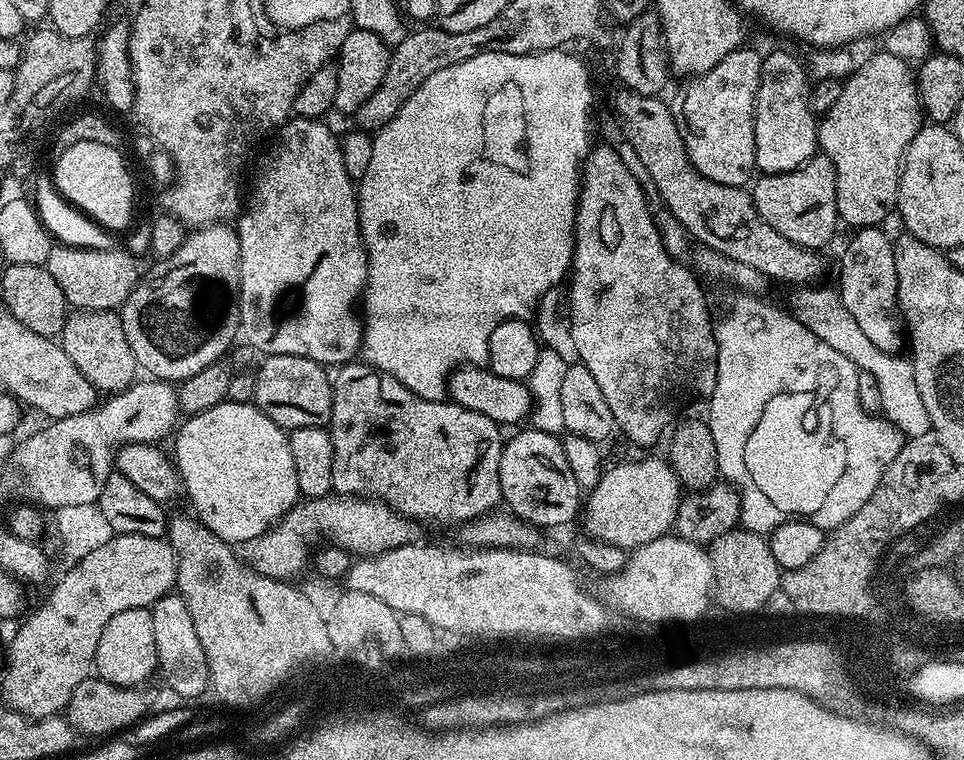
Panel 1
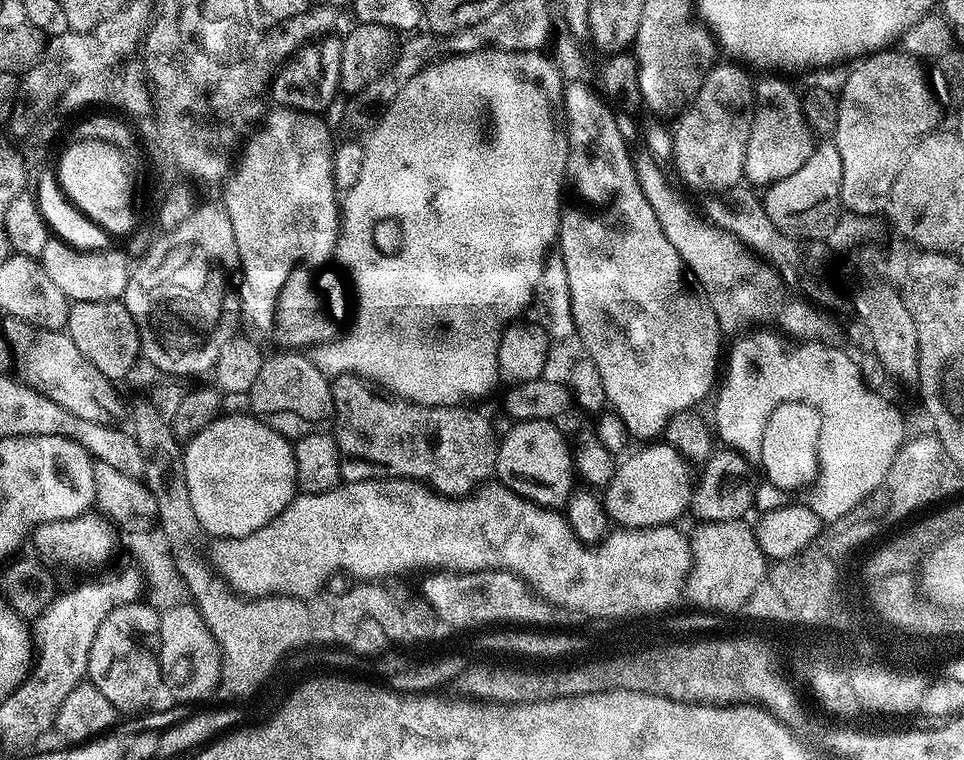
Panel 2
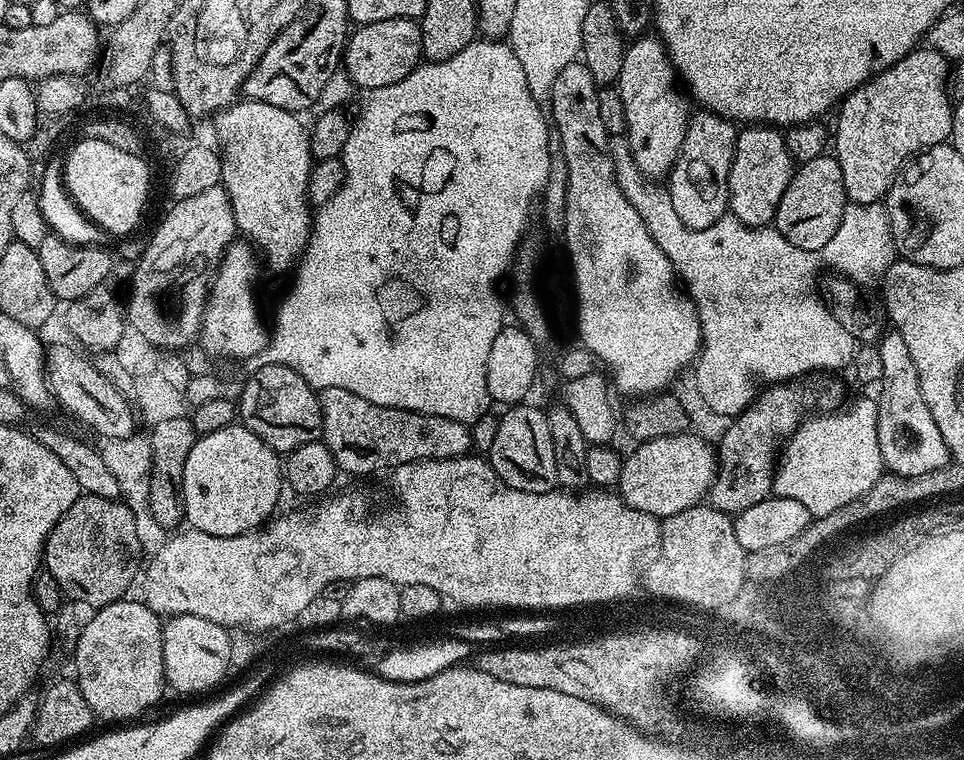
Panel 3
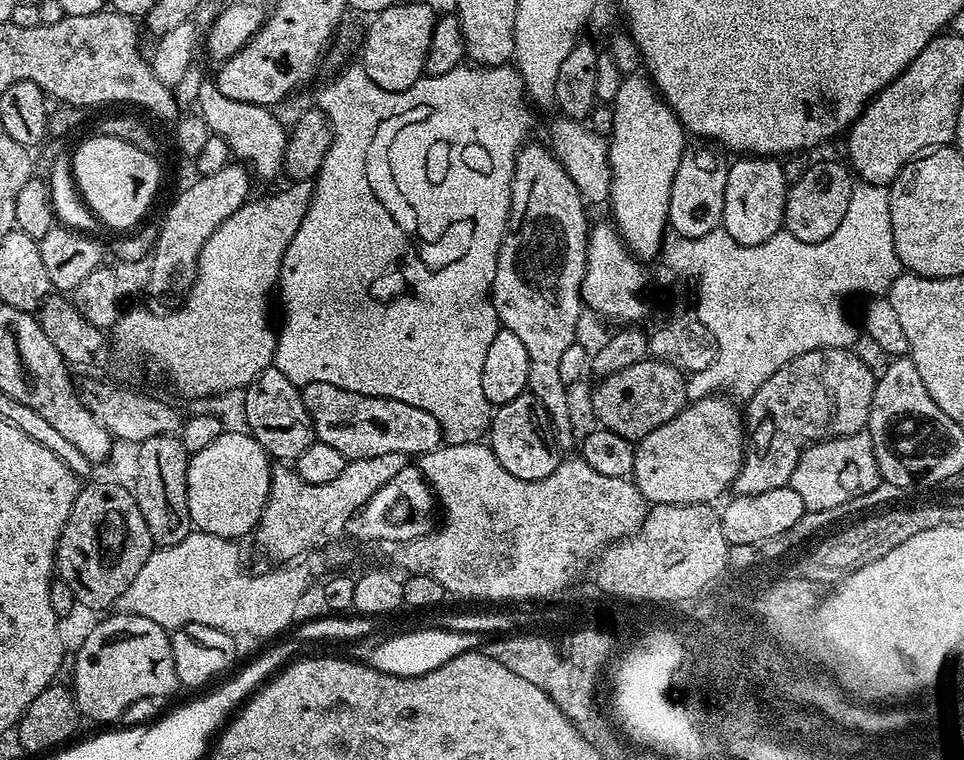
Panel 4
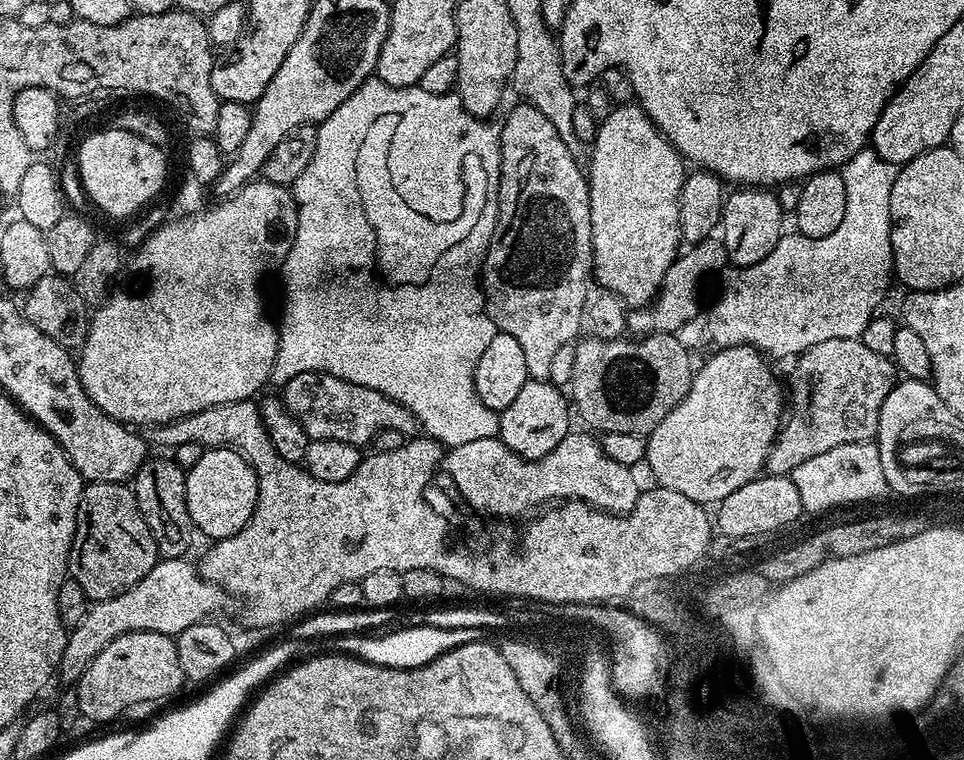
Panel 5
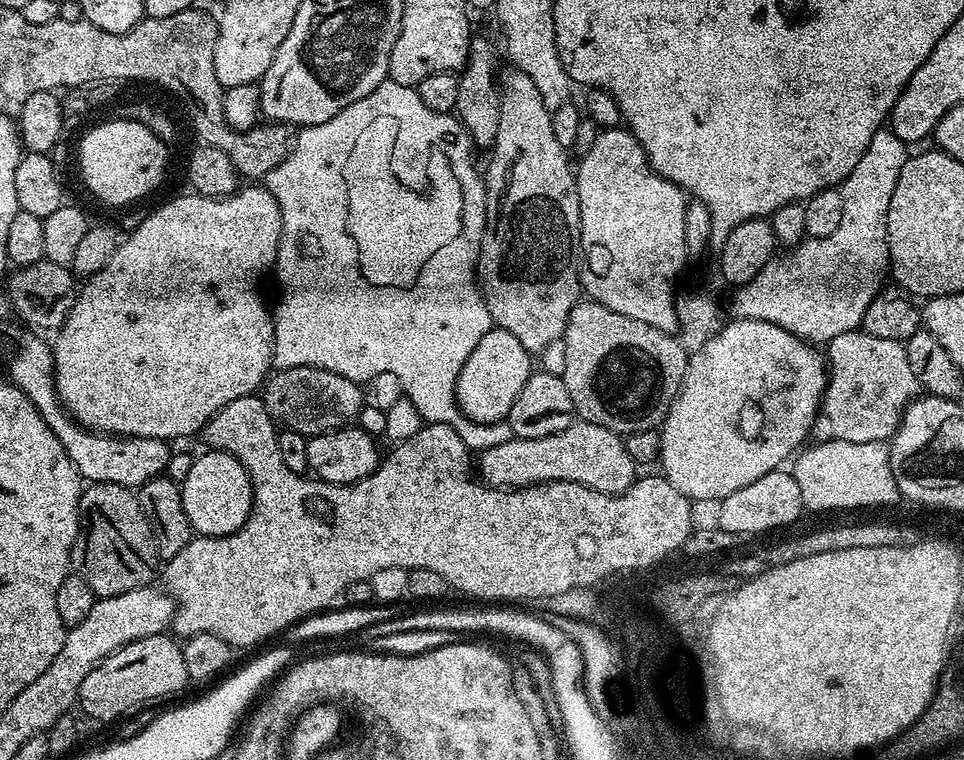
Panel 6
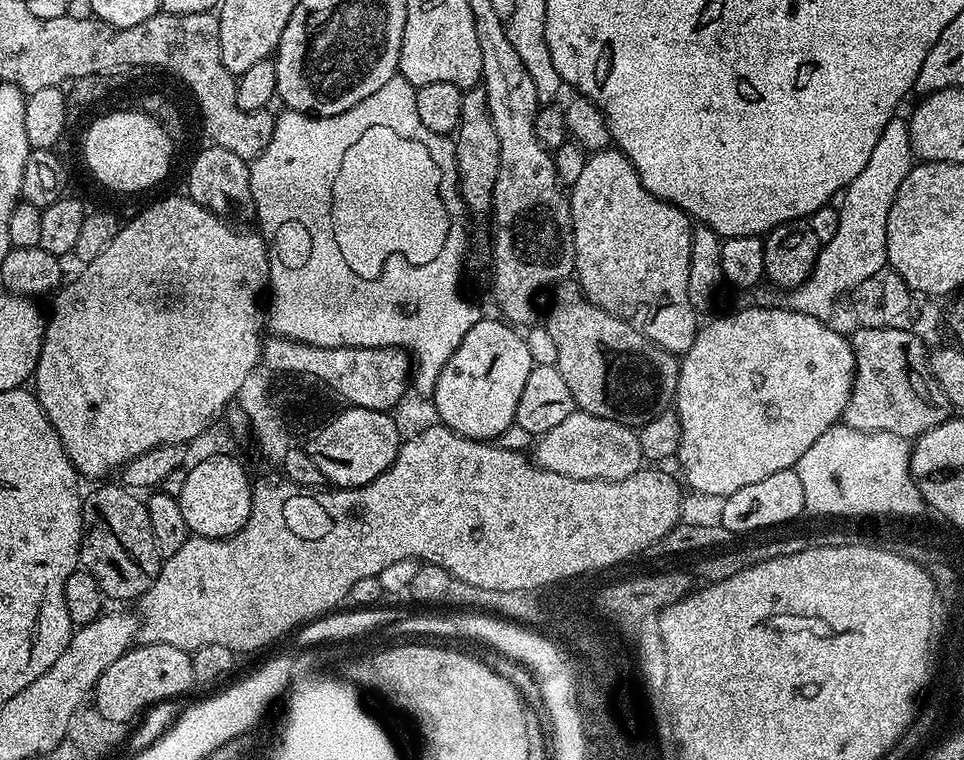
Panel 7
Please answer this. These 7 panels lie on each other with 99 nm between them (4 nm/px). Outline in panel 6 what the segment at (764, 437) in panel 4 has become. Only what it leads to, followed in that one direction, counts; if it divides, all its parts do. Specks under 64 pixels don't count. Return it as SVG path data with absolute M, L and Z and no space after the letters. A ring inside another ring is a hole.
M862 330L838 334L838 338L828 341L826 368L824 396L811 431L817 441L891 441L900 428L904 411L922 392L914 370L910 370L904 344L890 338L874 338L874 334Z

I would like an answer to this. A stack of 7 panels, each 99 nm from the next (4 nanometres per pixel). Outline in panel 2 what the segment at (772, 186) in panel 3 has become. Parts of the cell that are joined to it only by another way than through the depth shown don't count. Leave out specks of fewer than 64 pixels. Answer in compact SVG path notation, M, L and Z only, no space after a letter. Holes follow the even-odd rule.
M776 78L756 82L754 86L754 104L750 142L746 142L746 162L744 180L752 184L771 186L784 178L790 178L794 170L810 158L814 140L804 123L801 97L790 85Z

